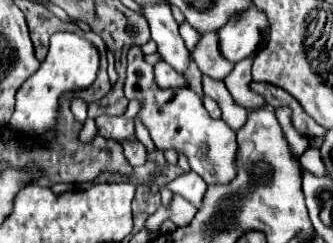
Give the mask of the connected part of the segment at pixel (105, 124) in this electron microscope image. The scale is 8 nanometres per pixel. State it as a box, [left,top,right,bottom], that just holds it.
[96,104,136,144]

